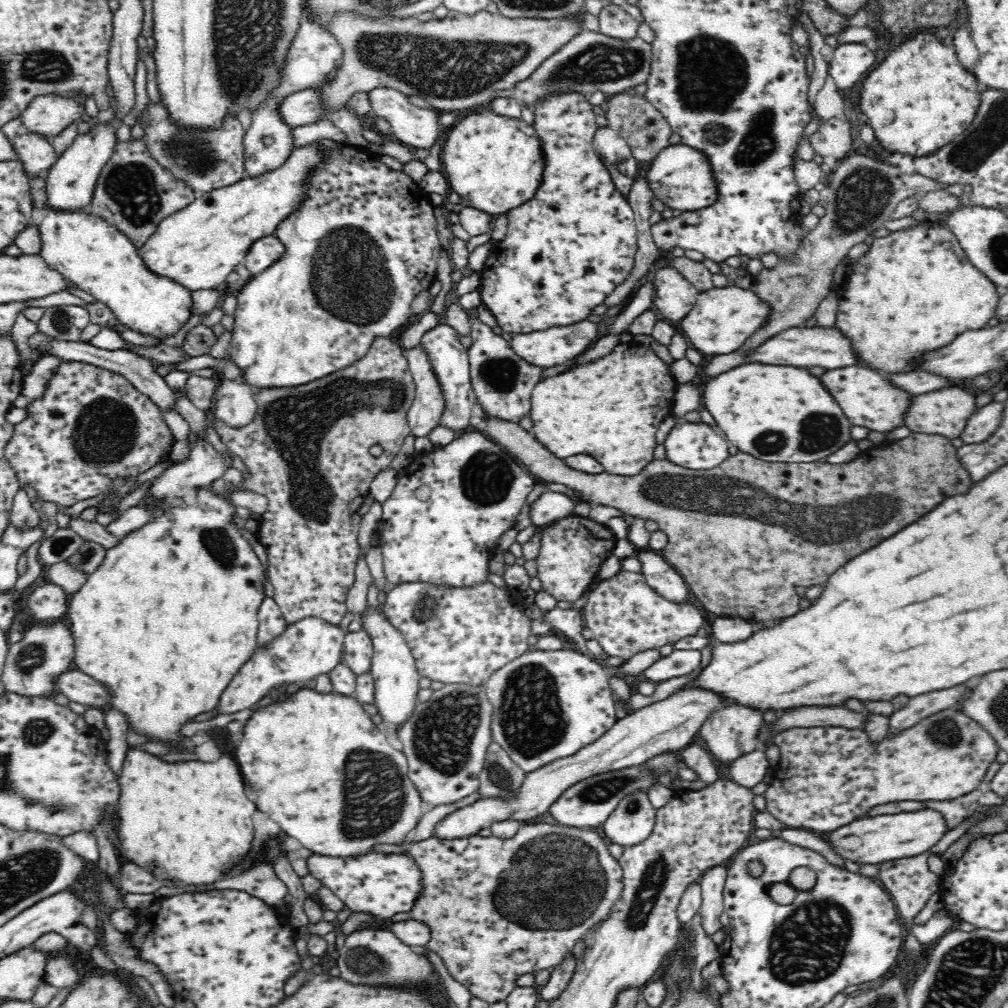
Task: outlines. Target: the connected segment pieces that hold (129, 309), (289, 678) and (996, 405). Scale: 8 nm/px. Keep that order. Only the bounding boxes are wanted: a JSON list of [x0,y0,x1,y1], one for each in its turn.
[[37,208,192,341],[216,617,345,714],[959,400,1003,444]]

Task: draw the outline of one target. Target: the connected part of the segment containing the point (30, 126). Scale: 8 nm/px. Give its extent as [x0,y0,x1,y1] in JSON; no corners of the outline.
[21,93,85,139]

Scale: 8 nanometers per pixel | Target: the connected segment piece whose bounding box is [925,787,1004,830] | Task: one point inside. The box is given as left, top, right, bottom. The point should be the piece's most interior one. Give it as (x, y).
(954, 811)

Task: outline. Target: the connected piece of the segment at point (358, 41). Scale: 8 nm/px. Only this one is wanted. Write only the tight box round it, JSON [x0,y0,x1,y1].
[319,9,584,120]

